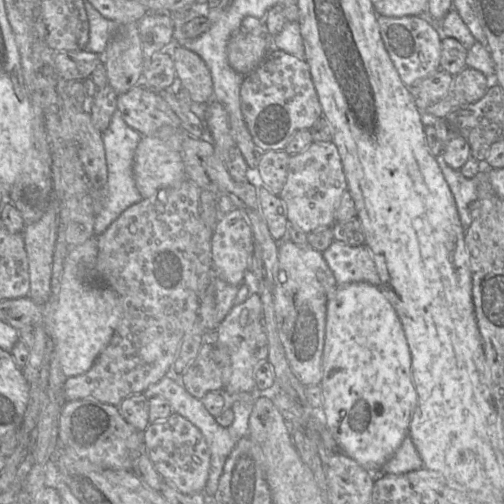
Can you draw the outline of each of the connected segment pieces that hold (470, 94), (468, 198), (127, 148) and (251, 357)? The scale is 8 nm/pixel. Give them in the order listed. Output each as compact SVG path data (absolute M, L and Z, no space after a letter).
M466 67L454 76L447 95L430 106L426 112L445 120L459 108L479 101L488 89L487 77L480 71Z
M442 155L436 157L445 180L453 194L463 230L466 232L473 222L469 204L477 200L479 180L489 178L489 170L481 170L476 177L468 179L461 171L452 169Z
M119 111L113 114L108 128L102 133L108 177L105 189L99 190L103 192L103 206L94 222L93 235L96 237L101 235L126 209L142 200L133 173L134 155L141 138L142 135L124 122Z
M257 292L249 293L245 301L231 308L216 328L215 339L227 348L231 360L231 372L224 390L228 394L257 391L254 369L258 362L268 358L268 340L263 327L263 307Z

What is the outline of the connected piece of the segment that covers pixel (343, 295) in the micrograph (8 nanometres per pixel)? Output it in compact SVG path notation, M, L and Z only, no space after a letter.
M353 282L337 286L330 296L322 370L322 410L339 451L378 474L409 434L417 405L409 345L395 309L378 286Z

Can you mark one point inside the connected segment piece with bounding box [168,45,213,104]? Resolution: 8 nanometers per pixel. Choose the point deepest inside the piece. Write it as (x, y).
(191, 69)

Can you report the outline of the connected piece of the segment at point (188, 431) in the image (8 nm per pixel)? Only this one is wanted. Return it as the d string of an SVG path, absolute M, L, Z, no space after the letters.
M172 412L166 419L147 426L144 443L148 457L163 482L184 494L202 494L209 477L210 450L196 426L180 414Z

